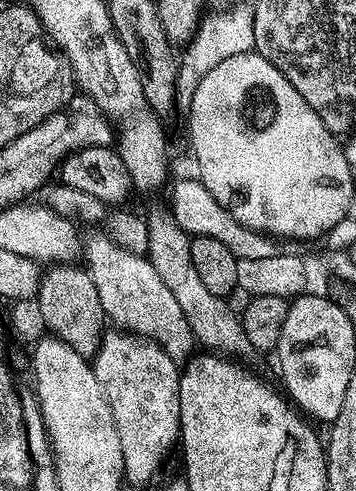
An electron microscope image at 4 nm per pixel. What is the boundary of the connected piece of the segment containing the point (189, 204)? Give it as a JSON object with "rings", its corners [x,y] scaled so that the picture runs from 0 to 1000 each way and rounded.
{"rings":[[[565,365],[500,367],[489,375],[489,385],[478,391],[475,438],[520,473],[531,473],[537,483],[570,481],[573,485],[610,485],[652,509],[652,517],[666,530],[702,525],[750,525],[767,519],[787,519],[798,513],[795,499],[772,483],[744,475],[708,468],[697,460],[677,456],[584,387],[570,379]]]}

